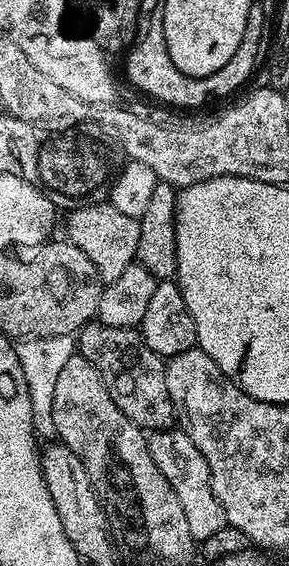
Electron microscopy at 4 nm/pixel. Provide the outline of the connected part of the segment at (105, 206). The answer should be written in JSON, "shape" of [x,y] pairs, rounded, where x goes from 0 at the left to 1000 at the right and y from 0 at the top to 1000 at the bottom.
{"shape":[[[370,357],[311,359],[253,367],[232,380],[225,424],[270,440],[336,472],[363,504],[401,496],[429,475],[474,456],[484,390],[408,375]]]}

